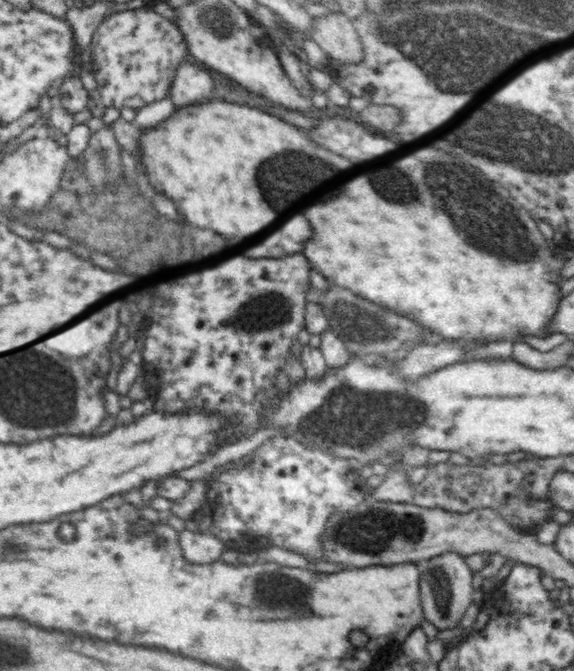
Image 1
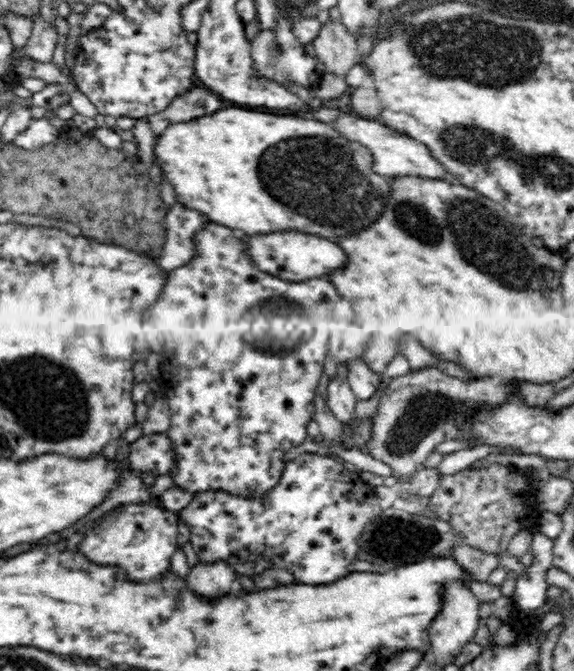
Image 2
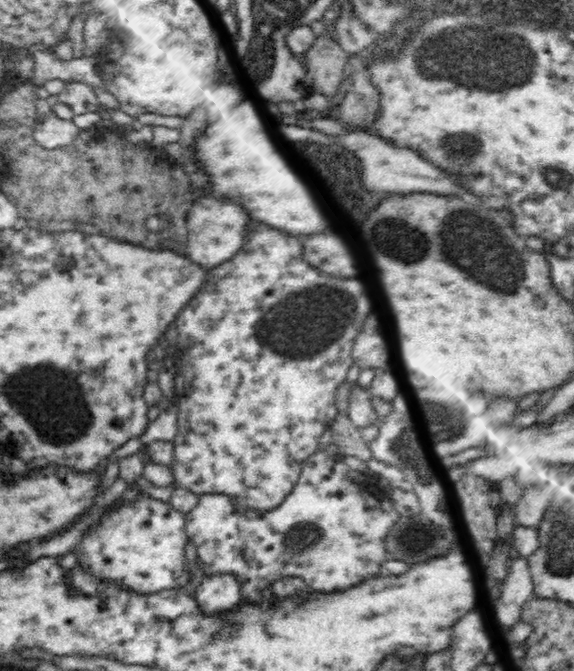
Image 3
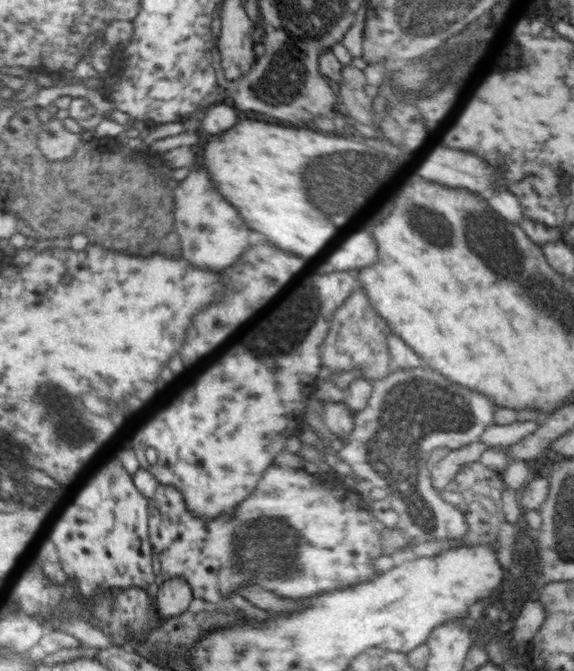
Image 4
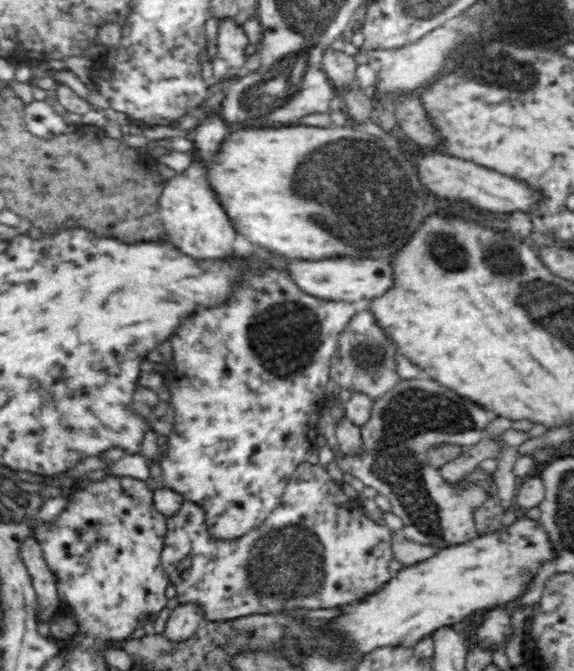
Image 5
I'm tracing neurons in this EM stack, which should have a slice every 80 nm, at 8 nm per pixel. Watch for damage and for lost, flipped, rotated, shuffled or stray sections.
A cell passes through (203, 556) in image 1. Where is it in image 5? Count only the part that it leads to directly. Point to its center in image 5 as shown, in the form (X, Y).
(182, 623)

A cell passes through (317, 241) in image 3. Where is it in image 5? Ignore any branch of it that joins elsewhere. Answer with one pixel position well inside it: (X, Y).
(336, 280)

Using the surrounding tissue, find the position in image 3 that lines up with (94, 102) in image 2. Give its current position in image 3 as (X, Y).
(118, 101)

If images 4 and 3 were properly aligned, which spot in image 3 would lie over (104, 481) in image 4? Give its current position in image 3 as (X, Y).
(133, 501)

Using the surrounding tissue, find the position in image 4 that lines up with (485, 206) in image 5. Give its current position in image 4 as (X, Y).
(473, 190)

